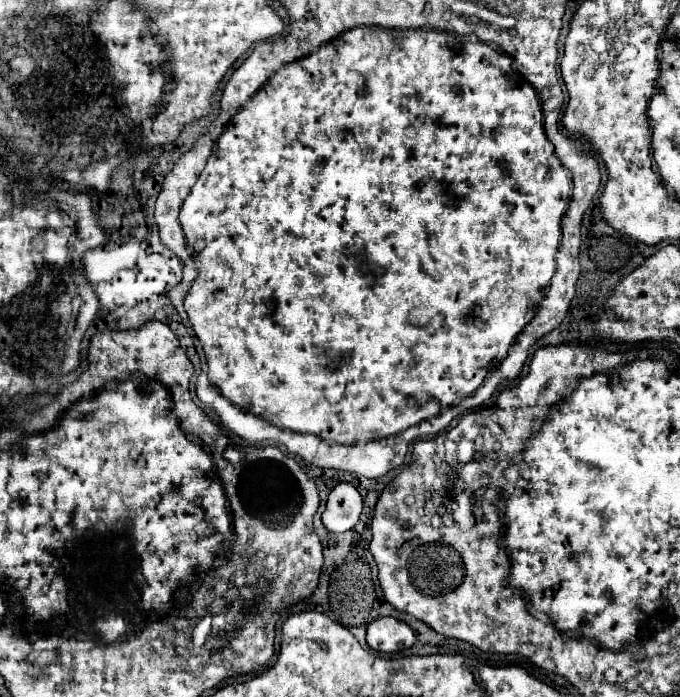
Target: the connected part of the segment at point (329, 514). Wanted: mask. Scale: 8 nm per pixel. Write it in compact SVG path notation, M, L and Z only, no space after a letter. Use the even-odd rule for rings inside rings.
M340 482L328 494L326 510L322 514L322 524L326 526L326 530L336 534L348 532L358 524L360 512L362 512L360 492L352 484Z

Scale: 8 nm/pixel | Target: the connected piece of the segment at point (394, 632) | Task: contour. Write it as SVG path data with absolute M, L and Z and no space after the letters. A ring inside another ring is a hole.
M376 618L368 624L366 642L376 652L400 652L410 648L414 640L412 628L396 618Z

